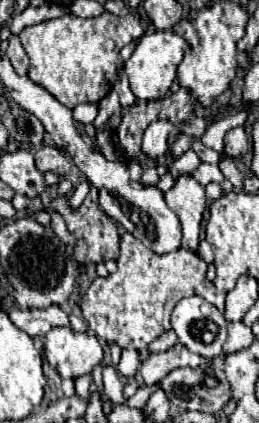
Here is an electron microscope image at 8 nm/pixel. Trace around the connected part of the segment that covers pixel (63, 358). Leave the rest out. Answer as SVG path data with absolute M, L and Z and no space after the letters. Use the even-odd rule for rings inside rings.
M52 328L46 338L44 338L44 356L48 360L48 364L52 368L58 370L58 374L62 378L80 378L80 376L86 376L86 374L92 374L94 366L102 364L102 346L98 342L98 338L90 332L74 332L72 328Z

